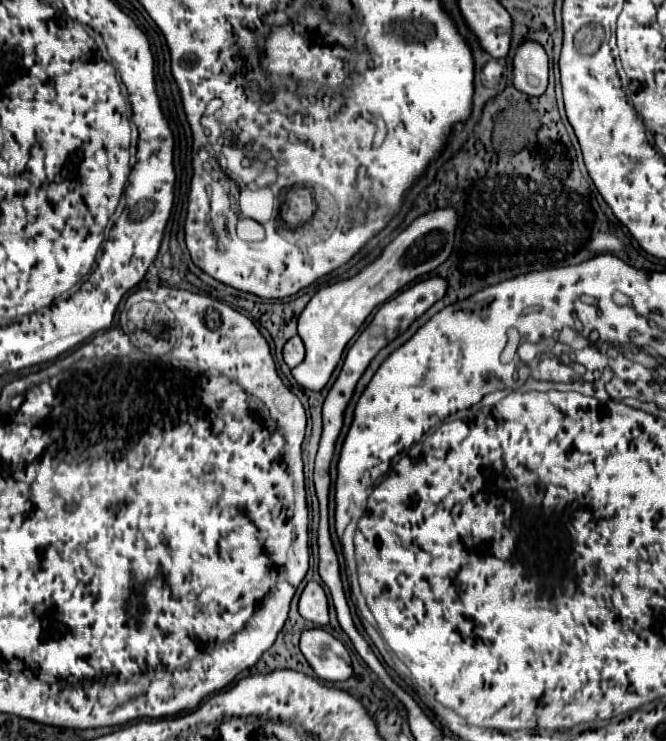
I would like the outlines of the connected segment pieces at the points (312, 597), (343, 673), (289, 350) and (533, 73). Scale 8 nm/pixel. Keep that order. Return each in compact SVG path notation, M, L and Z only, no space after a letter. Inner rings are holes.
M309 581L305 585L301 599L299 599L299 613L301 613L301 617L305 617L307 621L313 621L317 625L329 623L327 595L317 581Z
M321 627L305 629L301 635L301 651L317 677L329 683L339 683L351 677L351 657L347 647Z
M293 337L285 343L283 347L283 359L289 367L297 367L305 357L305 347L303 347L303 341L301 337Z
M523 43L513 59L513 85L525 95L541 97L549 81L547 53L539 43Z

